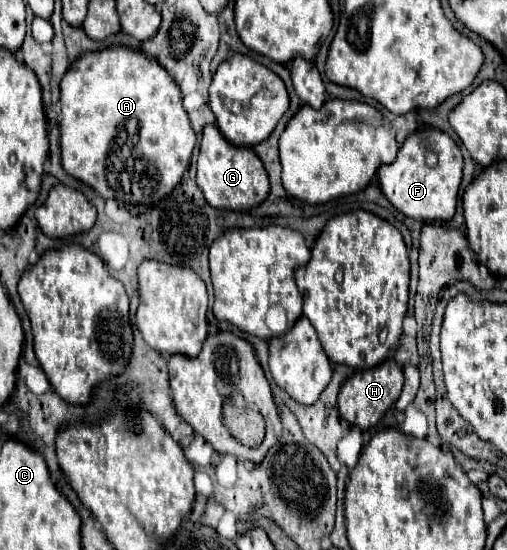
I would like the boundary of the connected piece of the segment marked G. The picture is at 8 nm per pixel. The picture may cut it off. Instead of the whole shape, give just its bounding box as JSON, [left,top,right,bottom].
[197,125,269,211]

